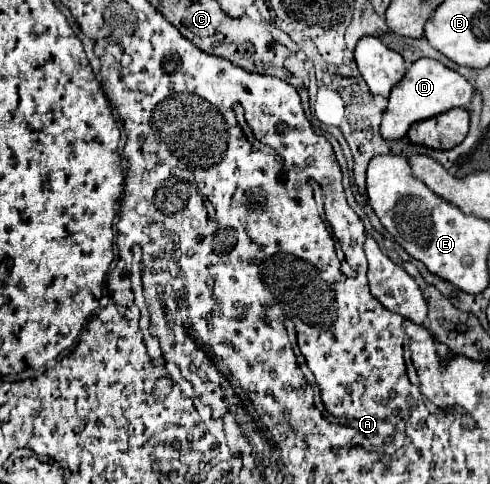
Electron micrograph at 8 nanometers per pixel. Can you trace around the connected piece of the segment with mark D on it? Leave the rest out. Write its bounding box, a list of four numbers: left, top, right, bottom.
[380,58,474,140]

